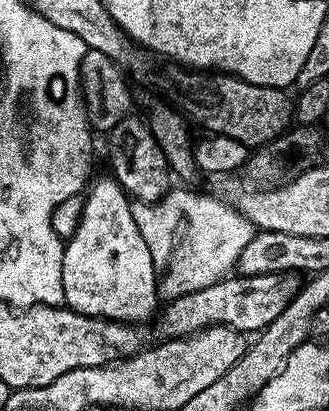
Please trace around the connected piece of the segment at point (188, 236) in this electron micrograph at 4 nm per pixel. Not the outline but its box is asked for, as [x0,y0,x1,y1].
[131,188,256,300]

